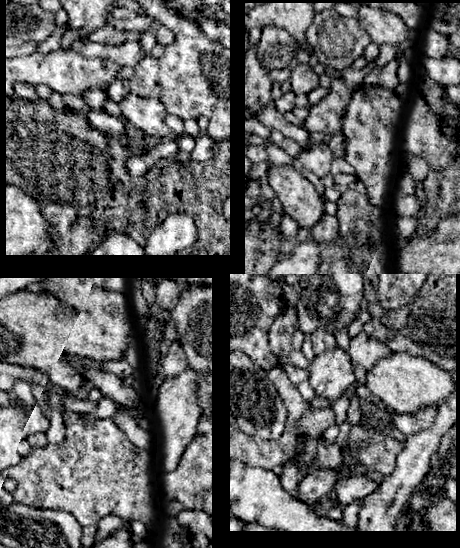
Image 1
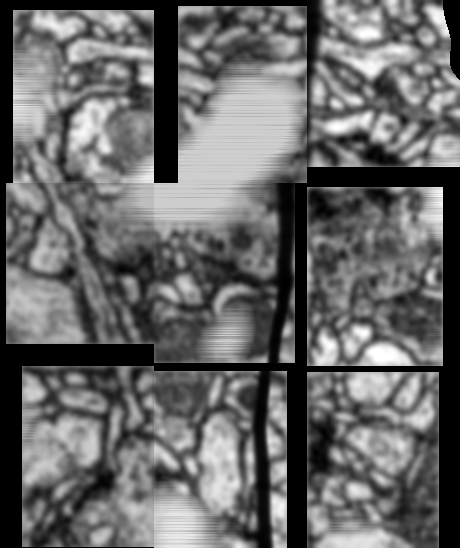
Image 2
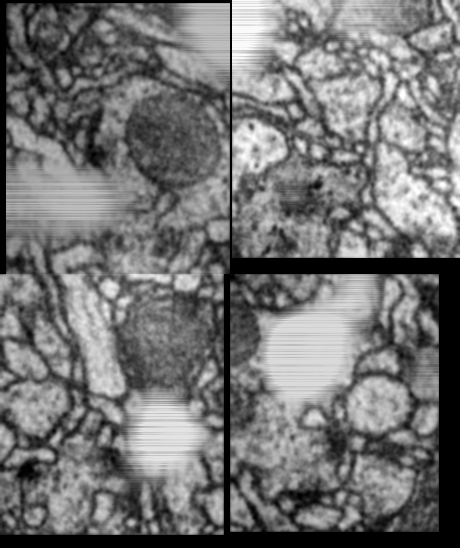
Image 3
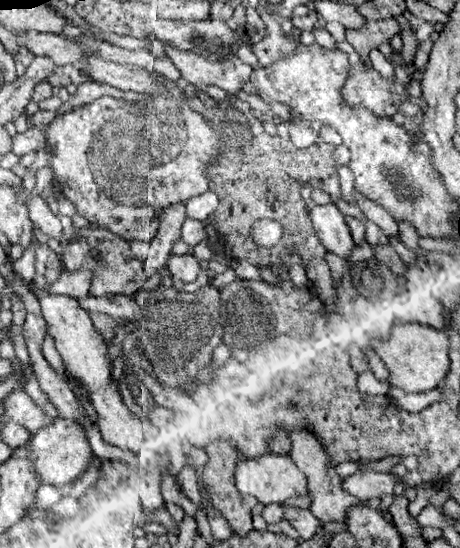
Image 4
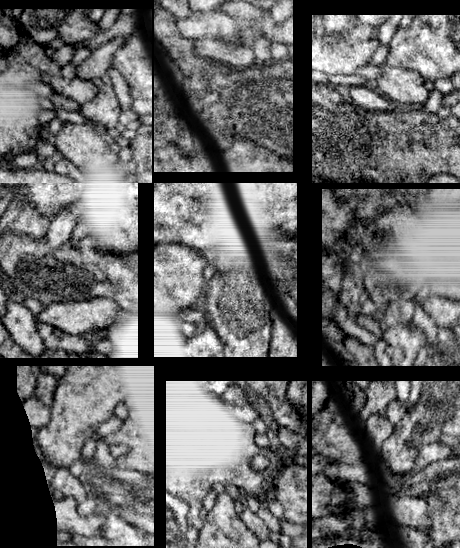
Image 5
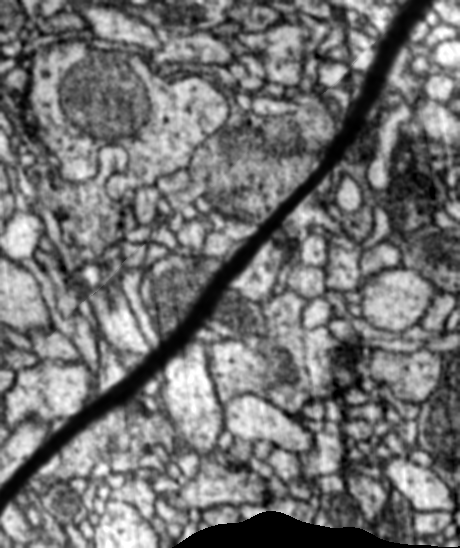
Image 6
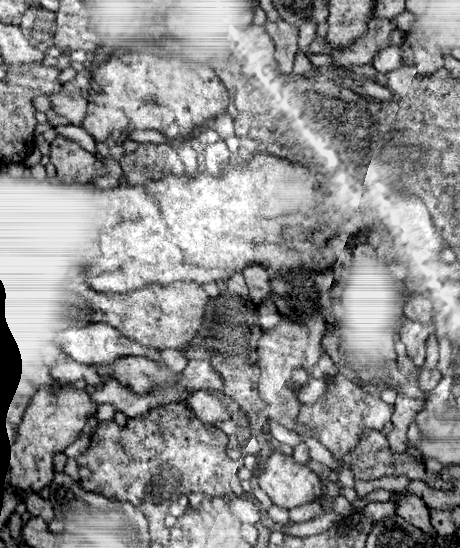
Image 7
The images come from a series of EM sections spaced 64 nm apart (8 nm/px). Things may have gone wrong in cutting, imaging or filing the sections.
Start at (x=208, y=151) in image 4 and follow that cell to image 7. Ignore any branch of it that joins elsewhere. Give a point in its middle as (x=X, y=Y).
(x=144, y=88)

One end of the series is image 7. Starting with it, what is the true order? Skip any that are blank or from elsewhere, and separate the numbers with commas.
7, 5, 1, 2, 6, 3, 4

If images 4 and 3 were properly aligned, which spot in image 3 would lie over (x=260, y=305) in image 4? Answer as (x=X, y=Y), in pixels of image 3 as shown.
(x=243, y=317)

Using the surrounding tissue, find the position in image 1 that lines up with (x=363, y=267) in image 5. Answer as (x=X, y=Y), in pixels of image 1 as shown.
(x=295, y=302)

